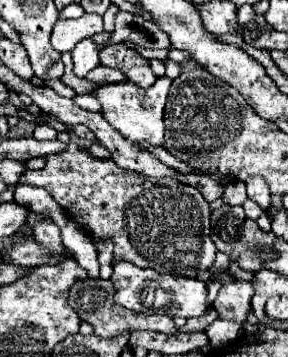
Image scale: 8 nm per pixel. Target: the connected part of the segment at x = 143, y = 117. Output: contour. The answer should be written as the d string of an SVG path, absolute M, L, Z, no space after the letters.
M161 76L161 78L157 78L157 82L149 90L137 88L131 82L119 82L119 84L103 84L103 86L97 86L89 94L97 98L97 102L101 104L103 118L121 136L125 136L125 140L131 140L131 142L147 140L151 144L161 146L163 144L163 134L165 134L163 110L165 110L169 86L171 86L171 80L167 76Z

